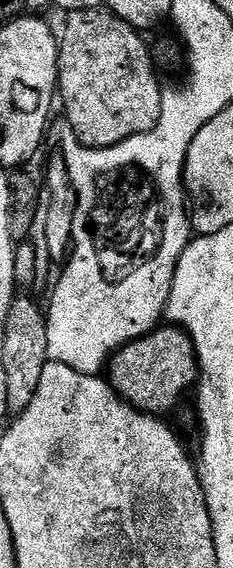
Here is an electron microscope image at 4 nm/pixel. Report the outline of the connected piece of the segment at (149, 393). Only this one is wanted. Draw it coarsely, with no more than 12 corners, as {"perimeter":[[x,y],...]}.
{"perimeter":[[178,326],[119,349],[109,383],[141,412],[167,414],[199,379]]}

